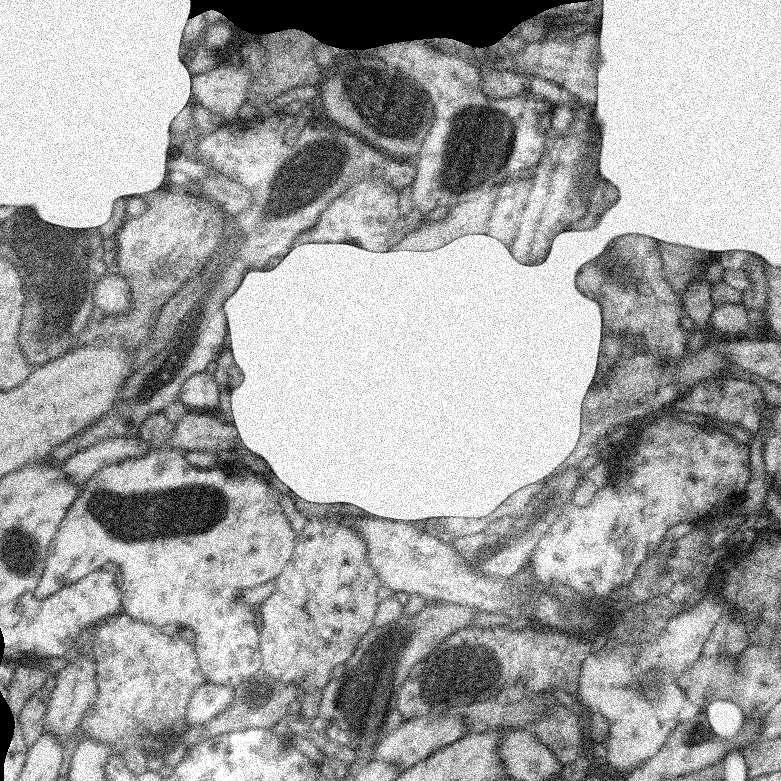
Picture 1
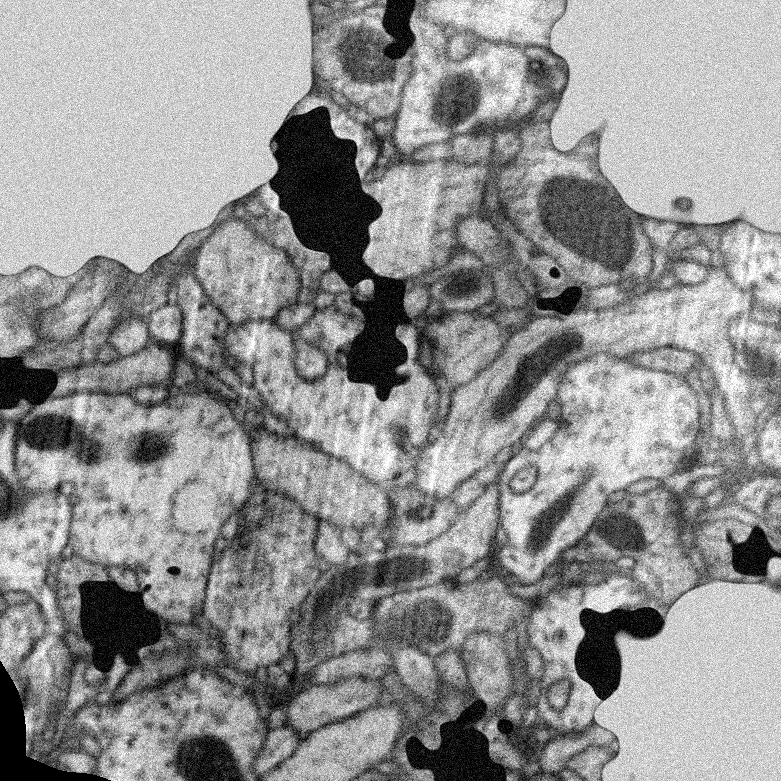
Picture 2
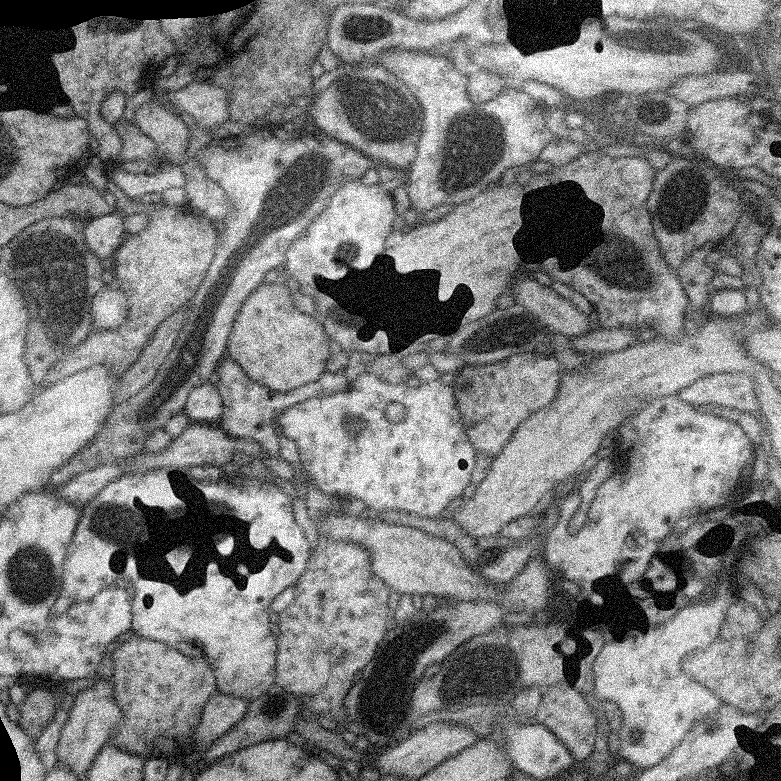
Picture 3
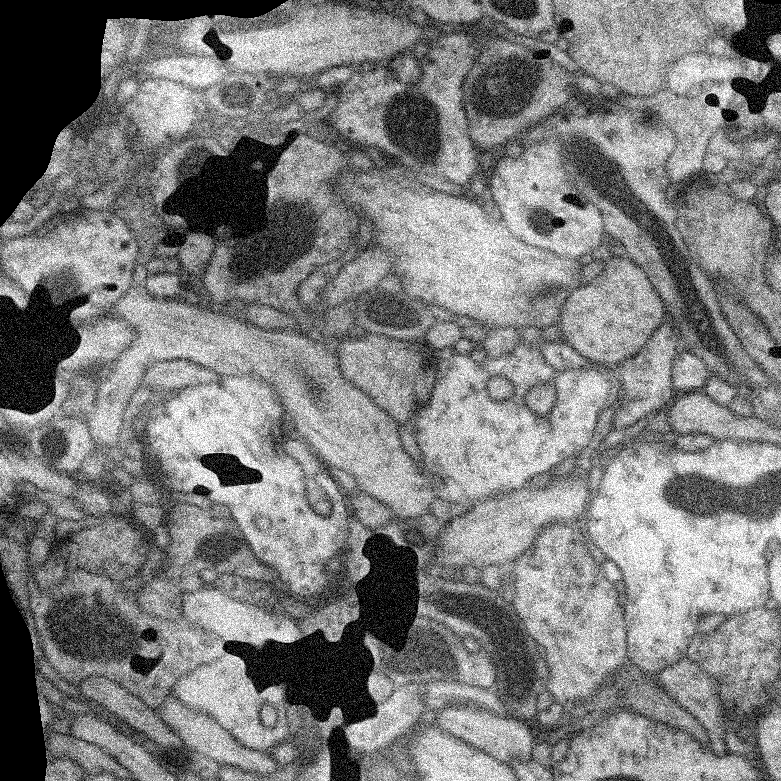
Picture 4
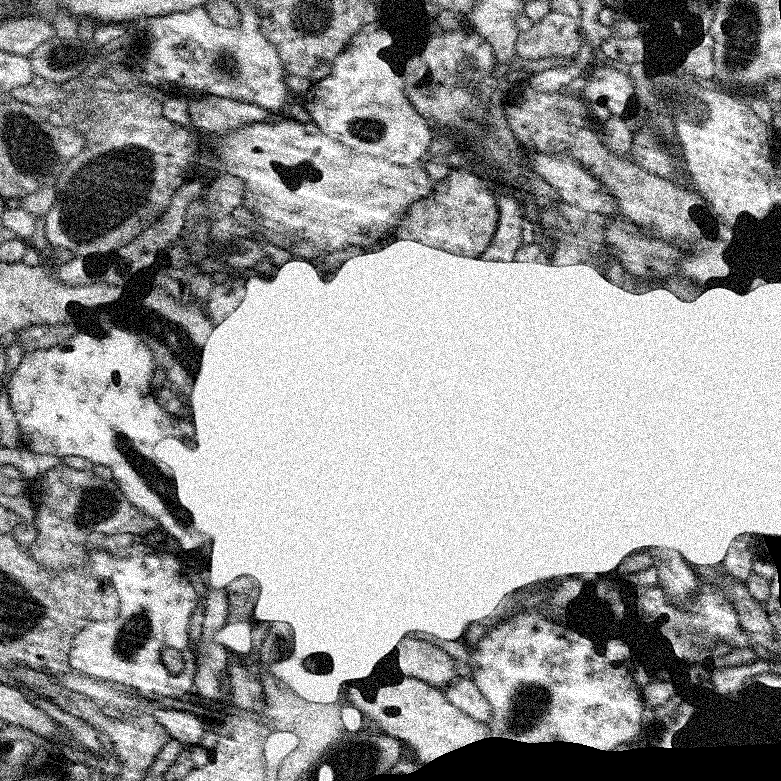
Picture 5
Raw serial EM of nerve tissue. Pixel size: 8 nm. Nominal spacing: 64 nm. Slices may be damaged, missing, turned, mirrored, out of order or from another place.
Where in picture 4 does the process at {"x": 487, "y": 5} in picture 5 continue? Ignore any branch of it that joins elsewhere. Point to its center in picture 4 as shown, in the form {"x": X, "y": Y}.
{"x": 693, "y": 121}

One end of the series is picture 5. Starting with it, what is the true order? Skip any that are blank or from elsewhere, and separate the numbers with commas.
5, 2, 4, 3, 1

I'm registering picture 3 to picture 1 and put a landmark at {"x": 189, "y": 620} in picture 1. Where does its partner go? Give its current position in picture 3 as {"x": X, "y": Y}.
{"x": 203, "y": 634}

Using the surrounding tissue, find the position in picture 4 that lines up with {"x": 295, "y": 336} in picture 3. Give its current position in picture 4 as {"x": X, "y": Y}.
{"x": 596, "y": 308}

